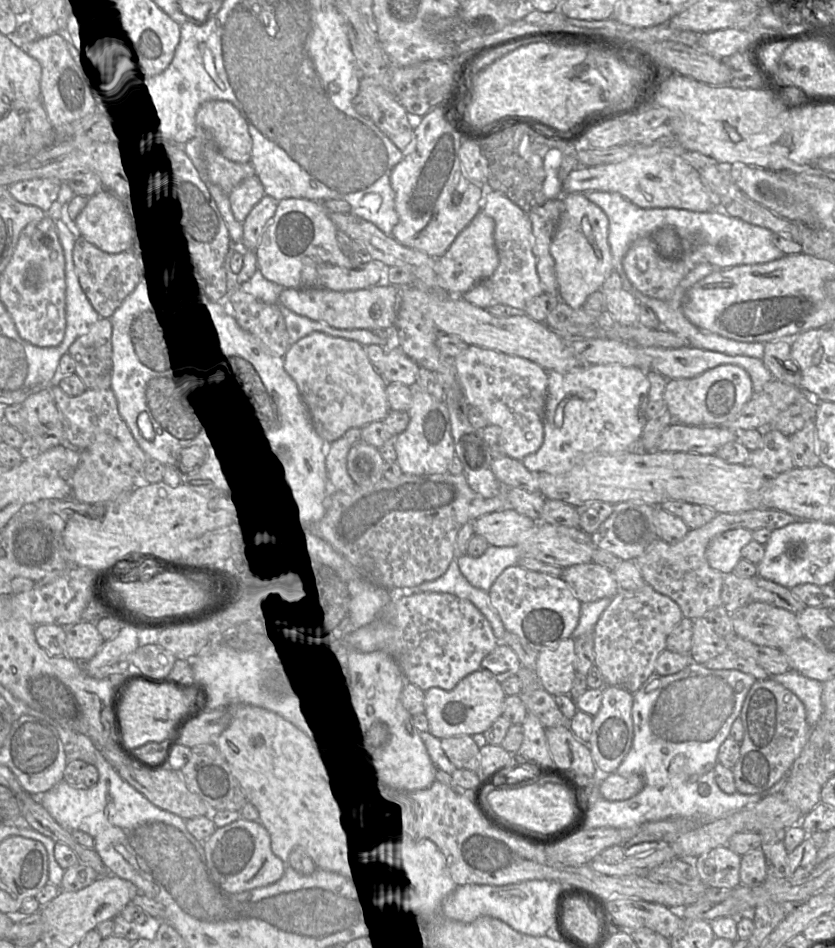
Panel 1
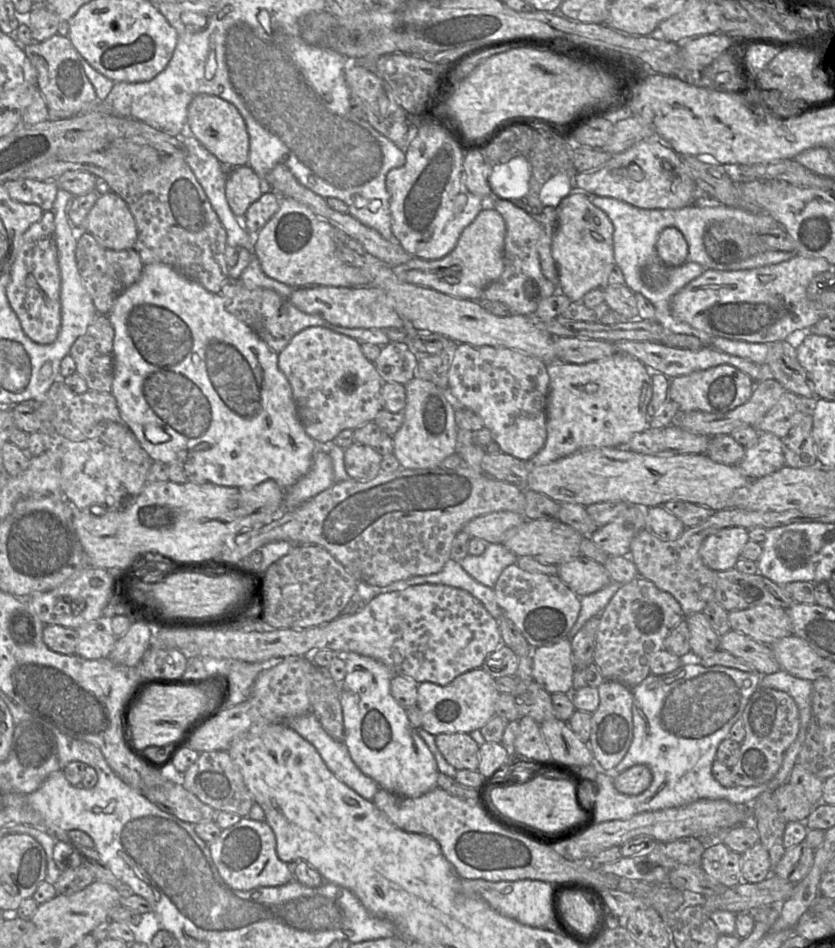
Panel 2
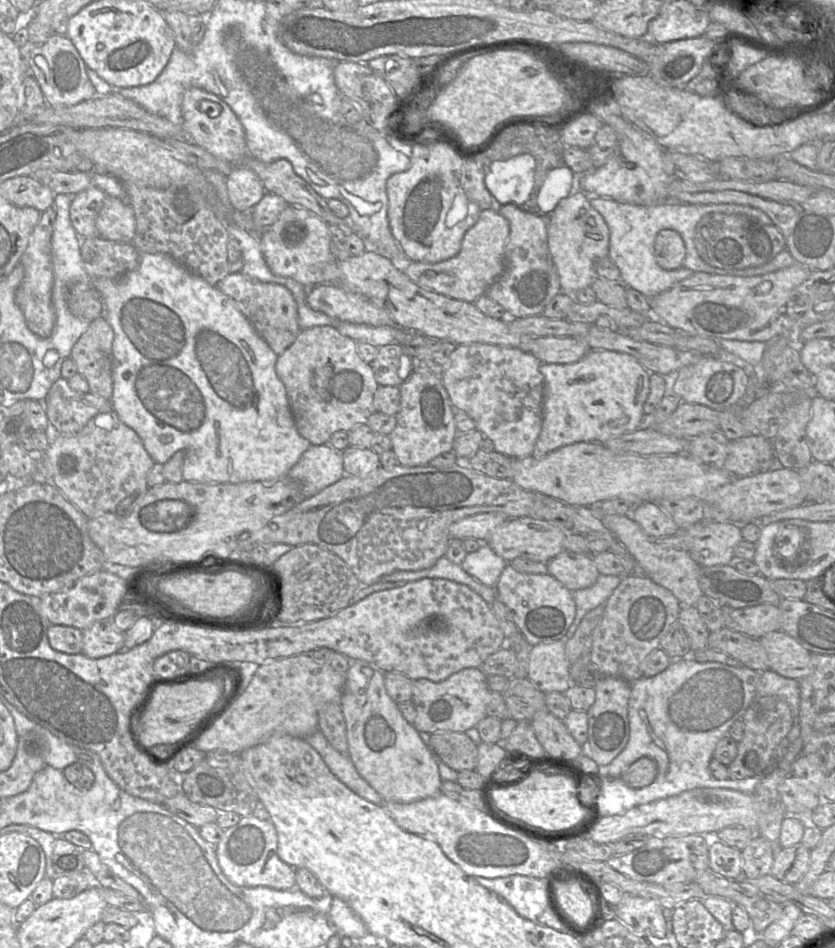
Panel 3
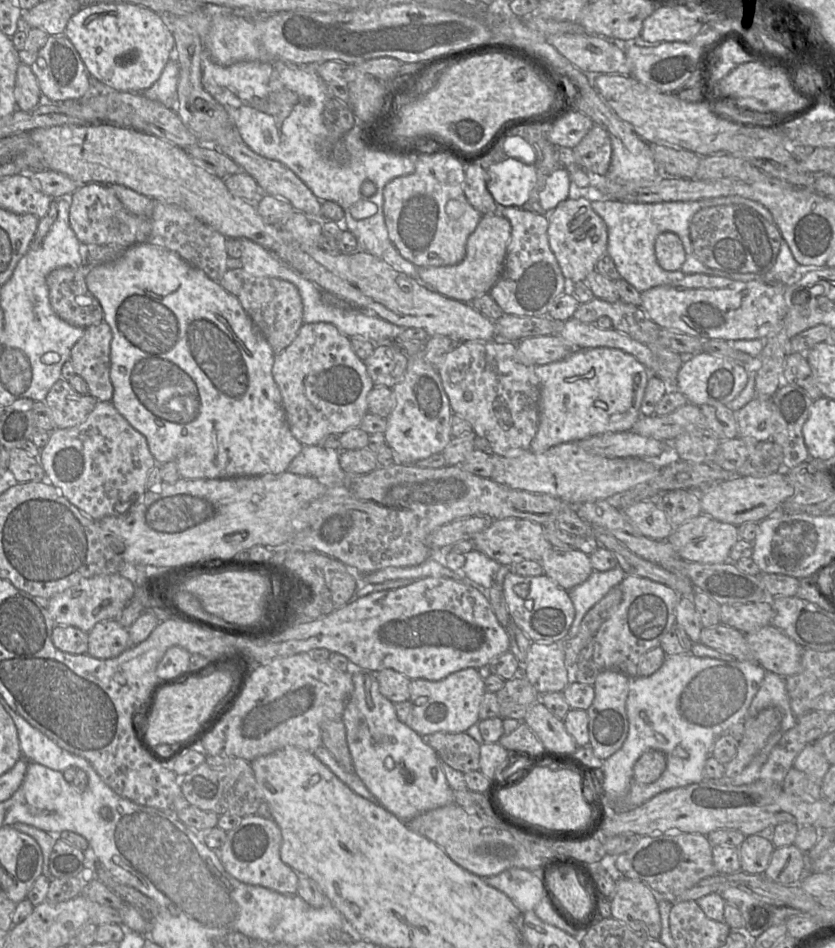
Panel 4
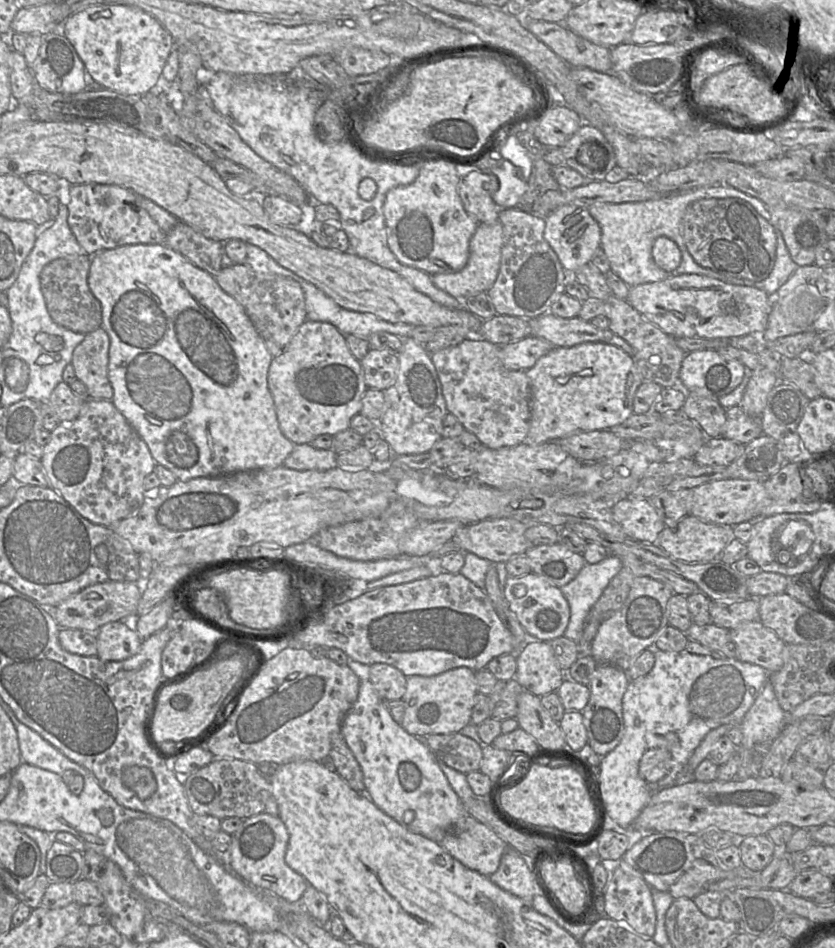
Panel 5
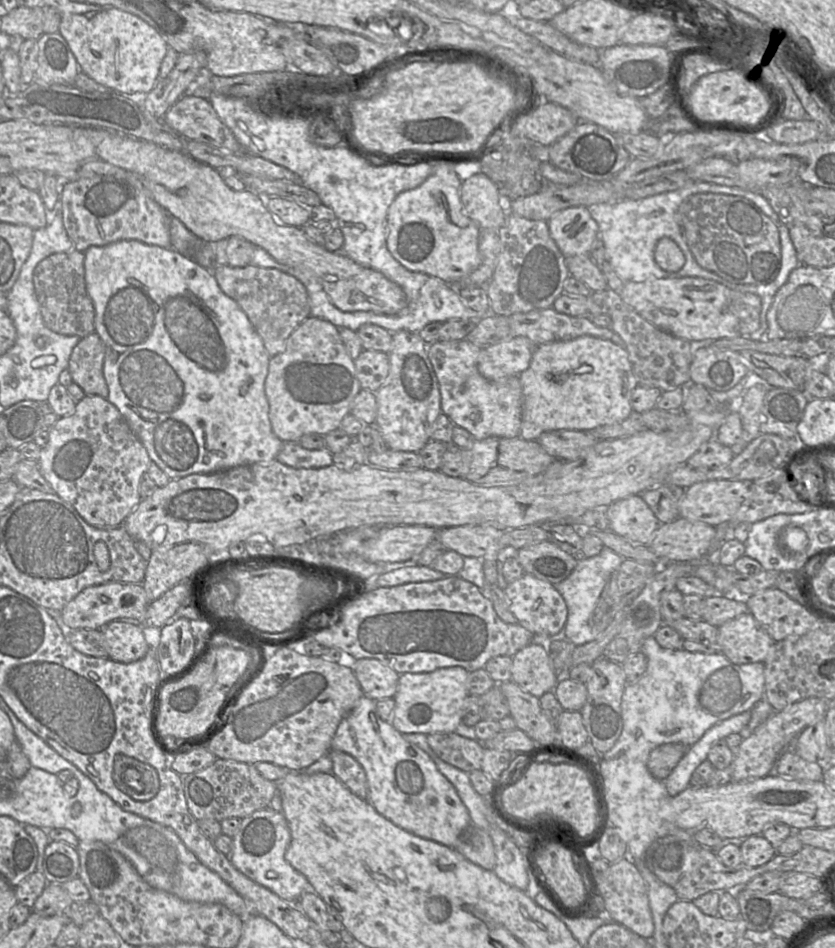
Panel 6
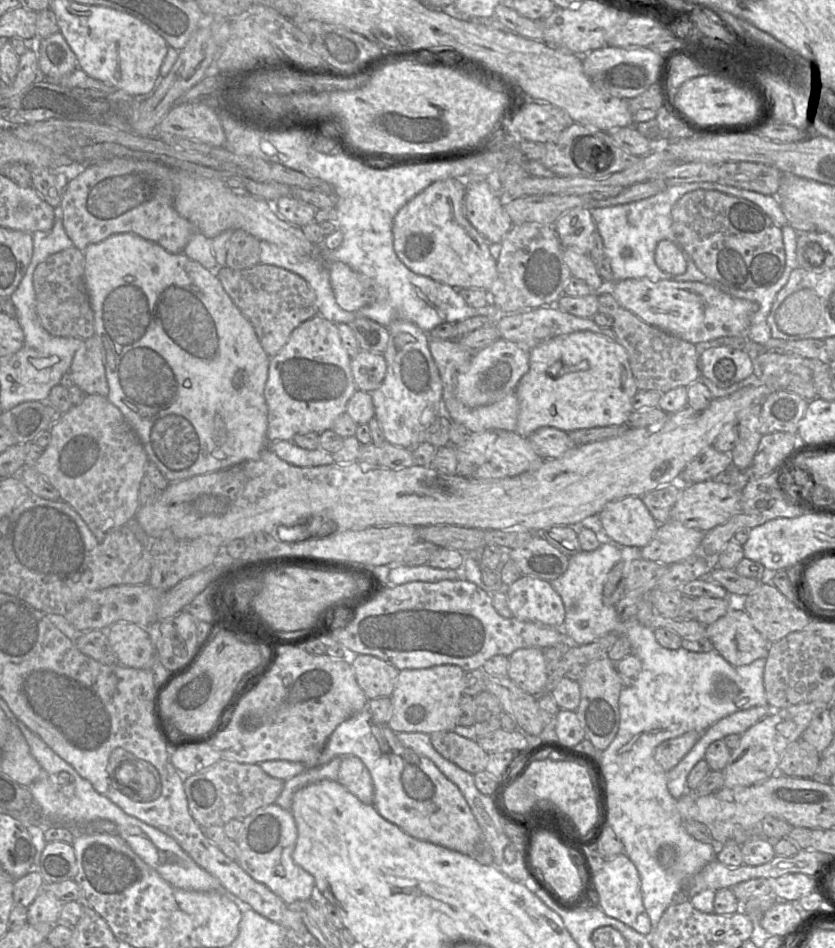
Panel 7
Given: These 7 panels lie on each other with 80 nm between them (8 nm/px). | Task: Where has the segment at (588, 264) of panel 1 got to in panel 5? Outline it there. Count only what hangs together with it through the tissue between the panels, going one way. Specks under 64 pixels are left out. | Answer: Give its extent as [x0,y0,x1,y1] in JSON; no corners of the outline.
[544,203,601,273]

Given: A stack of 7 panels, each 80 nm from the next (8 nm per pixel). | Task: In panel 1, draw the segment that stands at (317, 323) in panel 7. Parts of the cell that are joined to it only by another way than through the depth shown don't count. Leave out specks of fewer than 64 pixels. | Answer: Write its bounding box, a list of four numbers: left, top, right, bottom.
[282,331,391,444]

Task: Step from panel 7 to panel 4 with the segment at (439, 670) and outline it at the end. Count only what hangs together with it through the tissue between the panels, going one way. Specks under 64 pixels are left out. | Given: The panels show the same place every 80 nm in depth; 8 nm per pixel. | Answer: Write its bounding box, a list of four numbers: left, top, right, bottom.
[405,668,485,736]

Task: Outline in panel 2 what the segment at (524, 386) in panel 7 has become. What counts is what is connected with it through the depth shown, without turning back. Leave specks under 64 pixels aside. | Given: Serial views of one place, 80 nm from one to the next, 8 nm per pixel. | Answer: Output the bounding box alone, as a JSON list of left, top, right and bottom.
[527,353,660,466]

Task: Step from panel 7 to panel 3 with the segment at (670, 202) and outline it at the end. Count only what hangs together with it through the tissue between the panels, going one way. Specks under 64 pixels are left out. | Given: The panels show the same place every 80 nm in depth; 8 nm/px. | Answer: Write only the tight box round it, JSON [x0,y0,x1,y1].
[590,198,772,300]

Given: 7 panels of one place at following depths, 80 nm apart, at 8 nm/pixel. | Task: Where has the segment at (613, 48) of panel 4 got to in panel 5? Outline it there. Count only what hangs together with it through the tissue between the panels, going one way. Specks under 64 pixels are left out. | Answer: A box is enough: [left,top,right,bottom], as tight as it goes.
[525,20,611,72]

